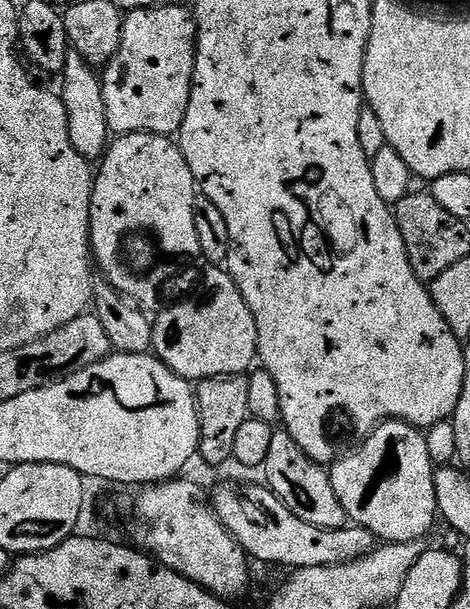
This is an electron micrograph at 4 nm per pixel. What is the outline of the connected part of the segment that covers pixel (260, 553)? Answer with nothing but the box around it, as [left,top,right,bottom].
[210,486,378,570]

